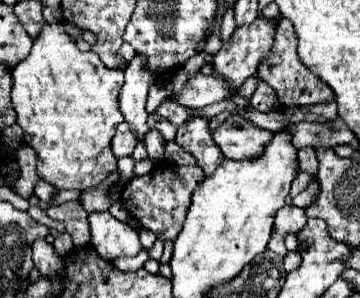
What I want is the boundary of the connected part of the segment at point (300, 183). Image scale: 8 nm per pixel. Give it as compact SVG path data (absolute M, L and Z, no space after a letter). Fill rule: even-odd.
M298 170L298 178L294 178L294 184L292 184L292 190L290 190L290 196L294 198L296 194L300 194L308 184L310 184L310 180L312 180L312 176L308 176L306 172L302 172L302 170Z

